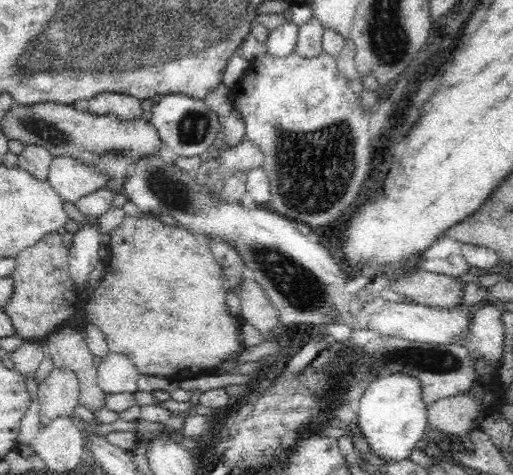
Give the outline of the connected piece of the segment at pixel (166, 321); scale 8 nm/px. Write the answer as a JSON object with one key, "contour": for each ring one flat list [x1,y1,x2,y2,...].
{"contour":[[145,215,144,218,133,218,125,216,123,223,110,233,111,242,108,243,110,255,107,261,106,272,100,284,92,291,87,303,86,314,89,321,94,327,97,327,106,338,108,350,116,355,127,357,133,366,137,368,137,372,143,375,152,375,155,377,164,377,169,381,179,381,187,378,202,376,205,374,217,375,235,375,239,373,237,368,243,364,238,357,245,350,244,345,240,342,240,327,241,320,230,314,226,304,226,292,221,279,220,265,213,257,206,241,197,242,183,227,175,228,163,224,157,217]]}

